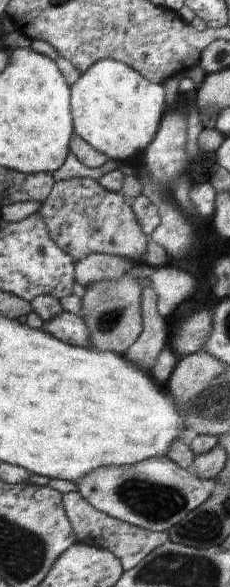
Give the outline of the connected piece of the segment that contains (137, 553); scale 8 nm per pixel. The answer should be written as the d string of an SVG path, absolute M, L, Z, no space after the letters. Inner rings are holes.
M80 492L66 493L63 504L66 513L68 513L68 519L72 522L74 532L77 533L78 543L108 549L112 555L118 557L125 571L138 566L138 563L148 558L152 551L157 550L169 540L167 532L148 531L148 529L115 519L113 516L106 515L105 512L97 511Z

